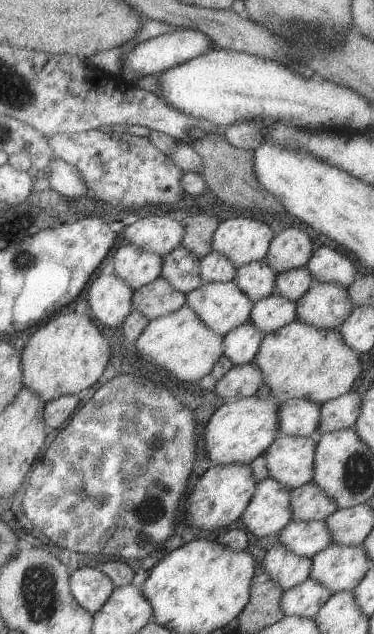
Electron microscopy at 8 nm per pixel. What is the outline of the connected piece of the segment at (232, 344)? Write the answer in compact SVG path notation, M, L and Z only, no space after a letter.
M245 321L223 337L223 355L230 359L234 366L252 364L263 337L264 333L254 323Z

